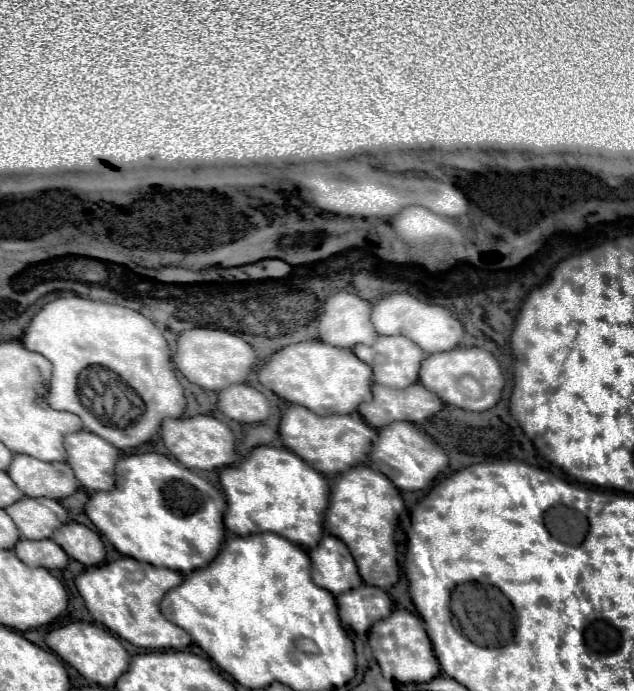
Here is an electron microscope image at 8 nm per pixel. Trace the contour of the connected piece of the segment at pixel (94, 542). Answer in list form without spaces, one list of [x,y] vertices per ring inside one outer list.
[[[66,523],[64,527],[60,527],[60,531],[54,531],[52,539],[76,561],[84,563],[84,565],[98,565],[104,561],[106,551],[104,551],[104,543],[100,539],[100,535],[80,523]]]

